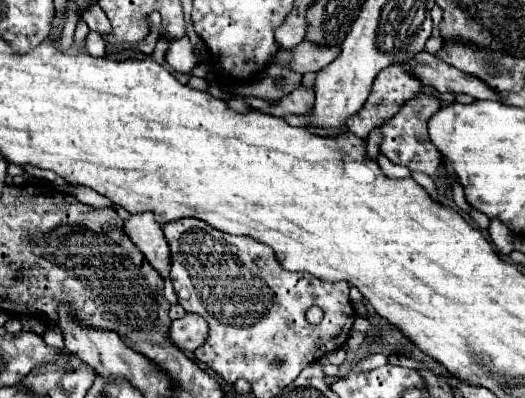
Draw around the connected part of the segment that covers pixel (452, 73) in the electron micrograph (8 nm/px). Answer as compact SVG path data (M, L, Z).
M420 51L418 57L406 61L406 65L412 67L414 75L424 83L432 85L440 93L466 93L474 99L490 99L498 101L500 95L482 79L476 79L474 75L462 73L460 69L444 63L436 55L430 55L428 51Z

